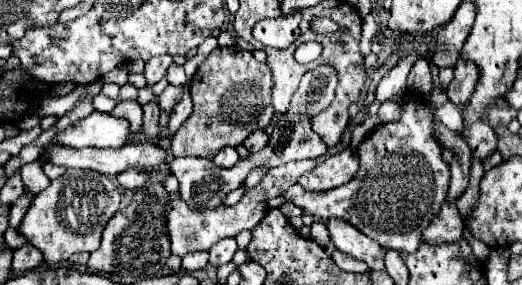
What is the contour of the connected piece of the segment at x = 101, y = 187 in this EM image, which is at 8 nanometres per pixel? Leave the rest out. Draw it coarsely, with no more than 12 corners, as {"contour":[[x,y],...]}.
{"contour":[[67,170],[33,198],[19,232],[49,266],[99,248],[119,188]]}

